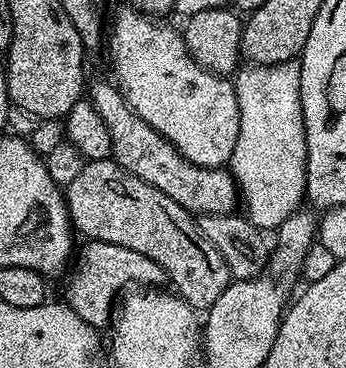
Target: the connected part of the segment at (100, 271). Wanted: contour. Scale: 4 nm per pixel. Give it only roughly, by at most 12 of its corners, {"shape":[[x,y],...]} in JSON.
{"shape":[[86,240],[64,304],[108,326],[123,291],[167,278],[139,251]]}

